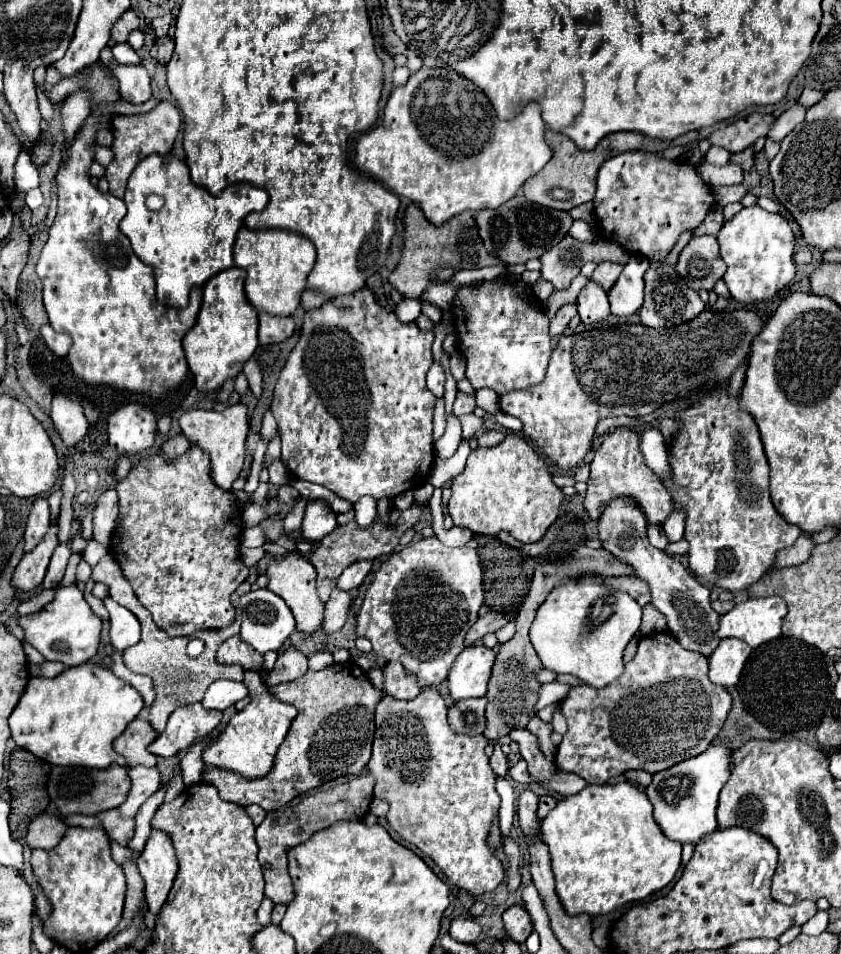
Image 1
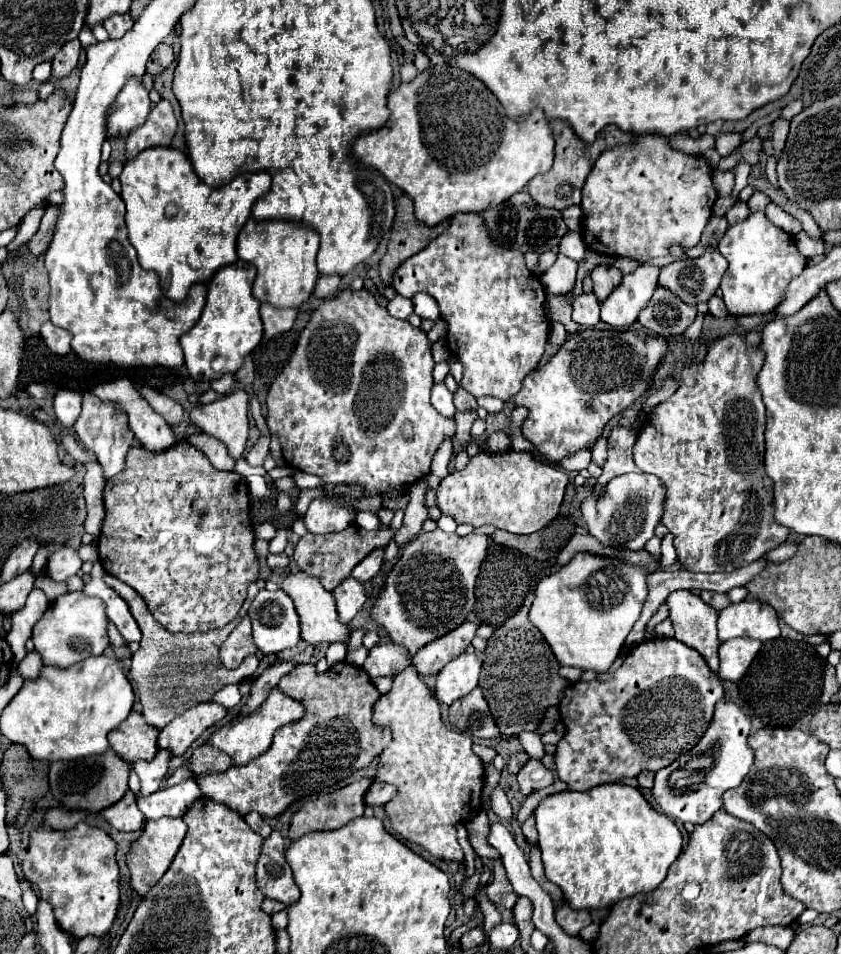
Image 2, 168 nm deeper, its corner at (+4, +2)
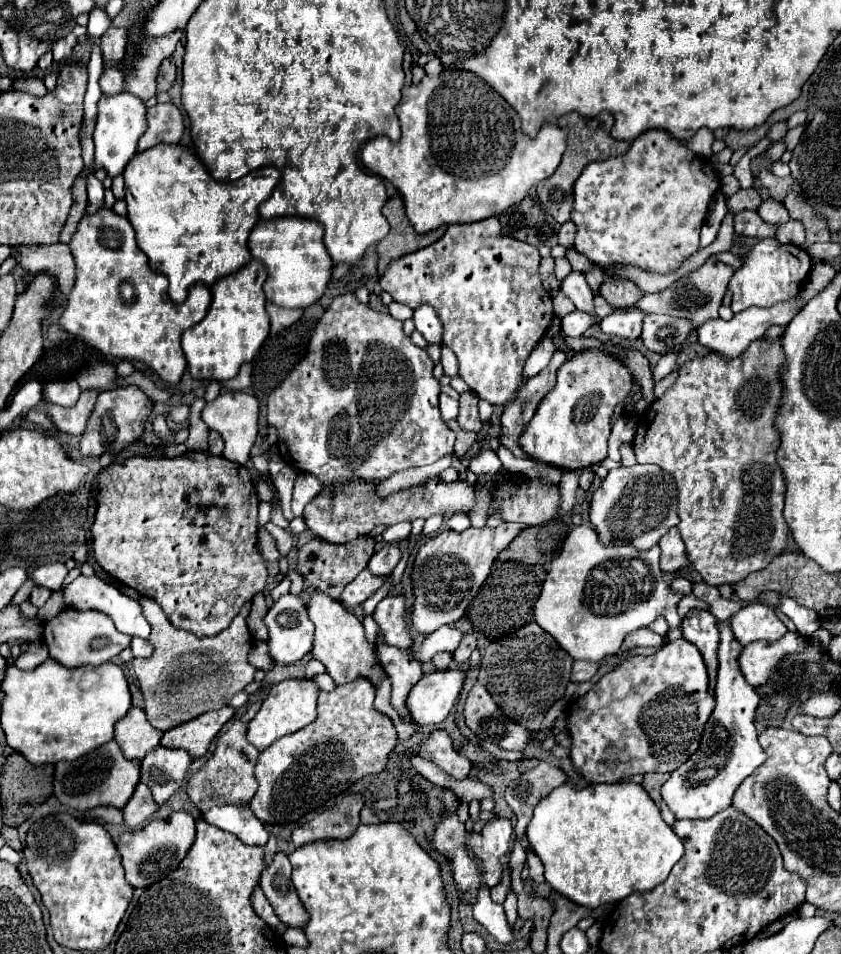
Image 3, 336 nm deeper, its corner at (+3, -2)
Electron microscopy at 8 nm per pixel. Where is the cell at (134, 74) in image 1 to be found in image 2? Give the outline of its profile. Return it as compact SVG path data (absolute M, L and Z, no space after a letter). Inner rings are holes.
M132 79L118 93L114 107L110 107L106 117L106 133L108 137L126 137L132 129L142 127L150 113L148 91L142 89L140 79Z

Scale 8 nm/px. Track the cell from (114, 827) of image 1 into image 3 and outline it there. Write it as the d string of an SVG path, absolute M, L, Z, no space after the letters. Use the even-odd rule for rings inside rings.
M139 783L135 787L135 793L131 797L131 801L127 801L127 805L121 809L123 813L123 823L131 829L135 829L137 825L141 825L149 815L153 815L157 811L157 803L151 797L151 791L147 785Z

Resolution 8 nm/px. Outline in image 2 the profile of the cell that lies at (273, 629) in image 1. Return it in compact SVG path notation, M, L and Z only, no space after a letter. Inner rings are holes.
M262 589L250 611L252 635L262 653L280 653L288 647L296 647L300 637L300 617L292 599L282 591Z

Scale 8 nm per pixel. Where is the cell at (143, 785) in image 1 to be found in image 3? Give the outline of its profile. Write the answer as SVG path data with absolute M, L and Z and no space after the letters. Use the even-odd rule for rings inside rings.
M157 747L141 761L141 783L151 789L153 799L161 805L181 787L191 761L183 749Z

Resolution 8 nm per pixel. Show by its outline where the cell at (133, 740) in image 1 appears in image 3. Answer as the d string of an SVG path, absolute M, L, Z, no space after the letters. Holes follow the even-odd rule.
M131 707L129 713L115 725L115 741L127 759L143 759L151 749L159 747L163 731L155 729L143 709Z

